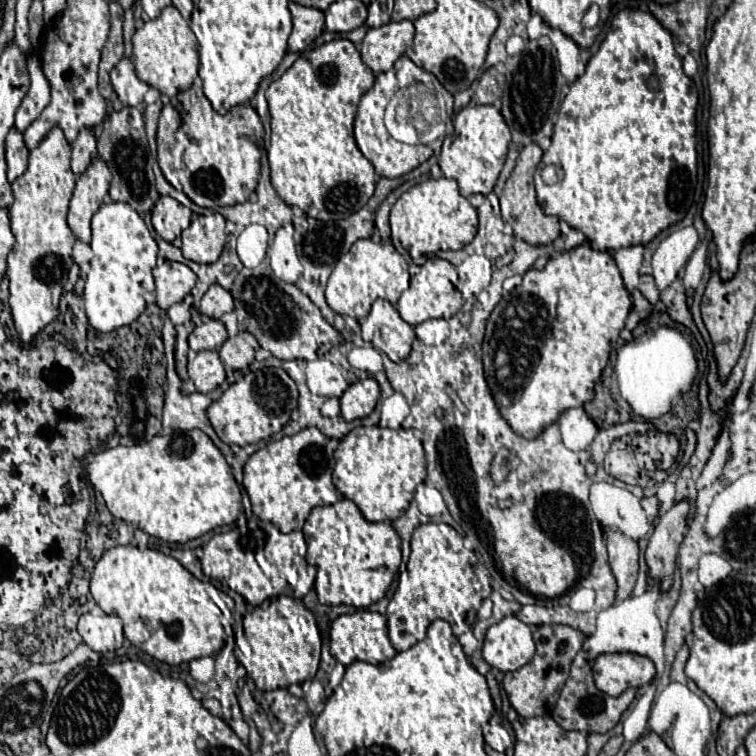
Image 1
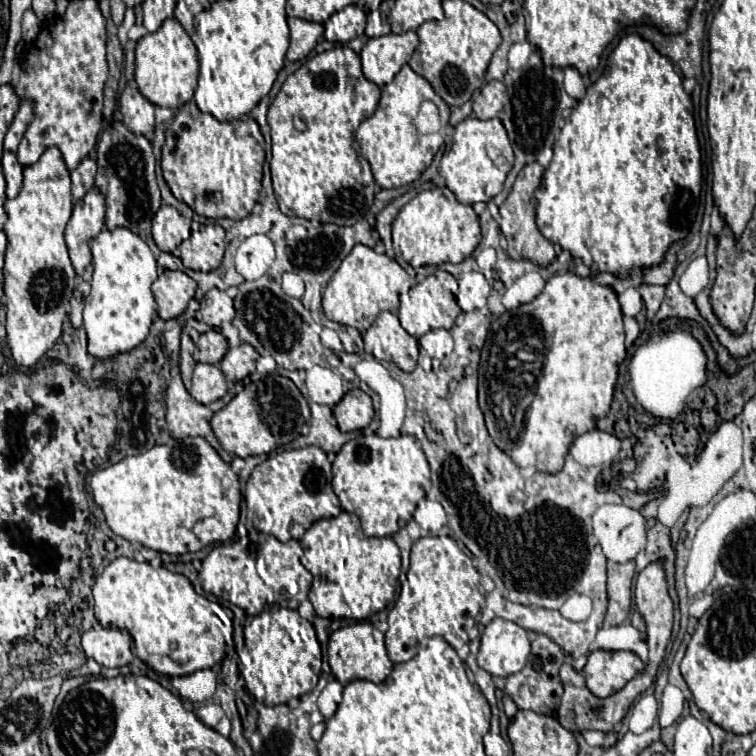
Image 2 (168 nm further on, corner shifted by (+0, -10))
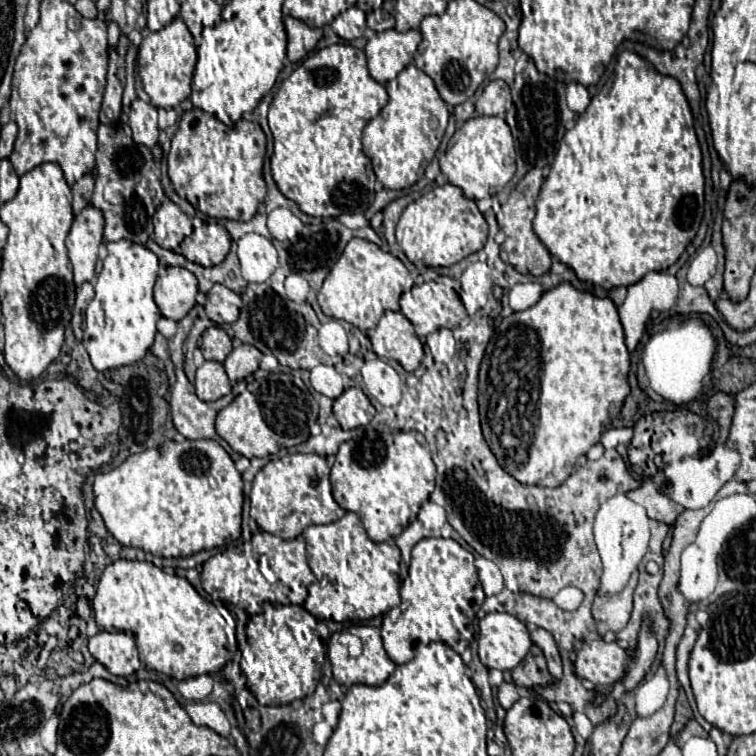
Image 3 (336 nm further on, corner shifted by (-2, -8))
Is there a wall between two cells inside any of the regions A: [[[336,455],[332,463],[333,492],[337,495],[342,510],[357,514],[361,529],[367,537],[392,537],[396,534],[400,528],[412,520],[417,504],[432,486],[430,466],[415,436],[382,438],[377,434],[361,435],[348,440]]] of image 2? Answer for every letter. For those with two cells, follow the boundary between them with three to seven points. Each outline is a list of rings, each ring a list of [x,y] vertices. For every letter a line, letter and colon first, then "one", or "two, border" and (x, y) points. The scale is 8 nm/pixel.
A: one

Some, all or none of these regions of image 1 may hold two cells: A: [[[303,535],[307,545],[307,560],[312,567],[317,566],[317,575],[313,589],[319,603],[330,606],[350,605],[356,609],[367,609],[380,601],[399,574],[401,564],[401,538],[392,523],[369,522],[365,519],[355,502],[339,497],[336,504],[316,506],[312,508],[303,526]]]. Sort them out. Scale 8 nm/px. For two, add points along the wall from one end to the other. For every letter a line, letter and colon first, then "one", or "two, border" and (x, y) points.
A: one

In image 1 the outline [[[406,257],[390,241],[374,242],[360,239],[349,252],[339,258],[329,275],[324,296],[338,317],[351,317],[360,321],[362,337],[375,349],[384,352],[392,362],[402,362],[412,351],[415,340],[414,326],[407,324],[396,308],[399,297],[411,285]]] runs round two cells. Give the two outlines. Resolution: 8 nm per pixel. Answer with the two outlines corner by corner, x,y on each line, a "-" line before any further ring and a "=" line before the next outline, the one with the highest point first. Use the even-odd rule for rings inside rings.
357,240
349,252
339,258
329,275
324,292
327,304
338,317
348,316
358,321
369,315
375,300
385,299
396,305
401,294
411,285
407,264
406,257
401,255
390,241
=
385,299
375,300
369,315
360,323
363,340
384,352
392,362
398,363
408,358
416,334
414,326
401,318
396,305

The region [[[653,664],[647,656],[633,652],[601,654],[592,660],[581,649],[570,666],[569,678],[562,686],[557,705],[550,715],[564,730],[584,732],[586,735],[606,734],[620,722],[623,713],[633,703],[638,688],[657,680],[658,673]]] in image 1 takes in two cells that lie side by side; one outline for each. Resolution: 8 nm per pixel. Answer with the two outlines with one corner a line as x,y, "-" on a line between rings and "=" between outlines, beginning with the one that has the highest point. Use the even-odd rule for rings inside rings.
583,649
575,656
570,666
569,678
558,695
557,705
550,712
555,722
564,730
584,732
586,735
591,733
606,734
620,722
623,713
626,712
637,695
638,689
634,687
627,688
621,696
617,697
611,697
598,690
593,680
592,661
=
633,652
601,654
592,661
595,686
611,697
621,696
629,687
641,686
657,680
653,661

